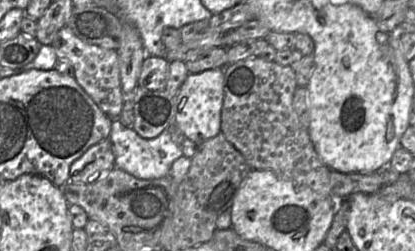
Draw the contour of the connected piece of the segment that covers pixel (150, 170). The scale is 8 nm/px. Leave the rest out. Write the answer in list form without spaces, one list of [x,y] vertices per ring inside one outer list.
[[[113,119],[109,141],[115,157],[115,168],[138,179],[151,180],[168,176],[173,162],[183,156],[181,148],[172,141],[167,128],[156,138],[144,139],[133,128],[123,126],[119,119]]]

